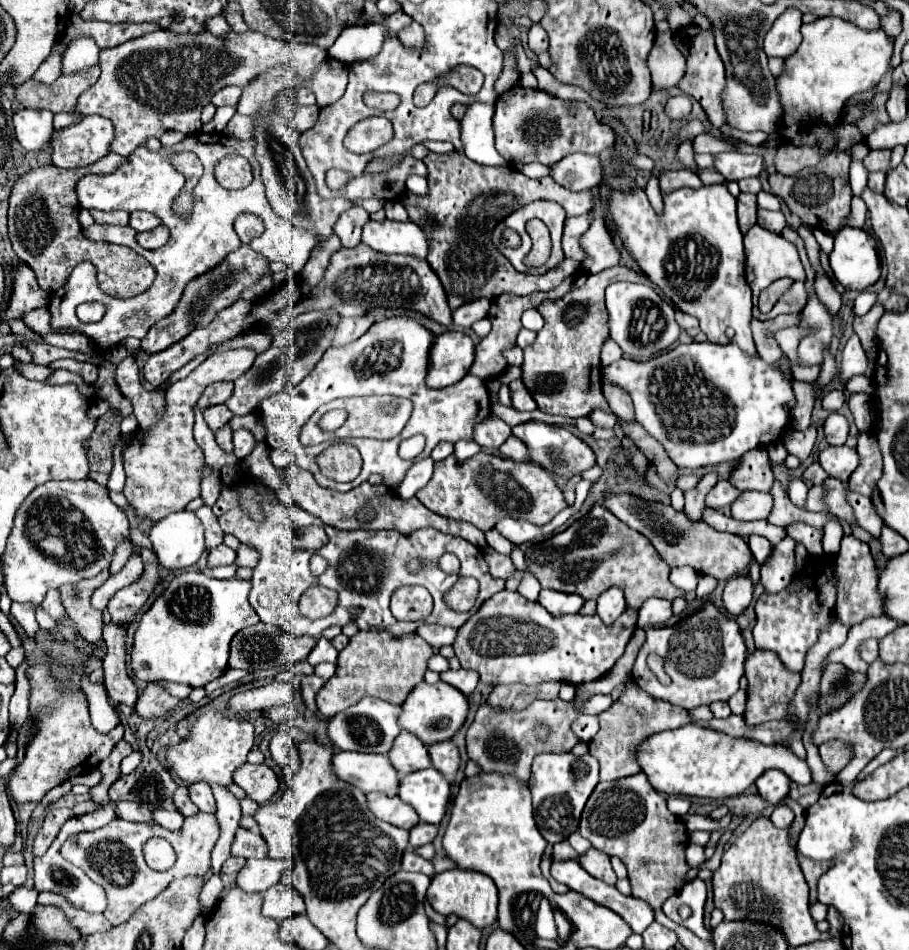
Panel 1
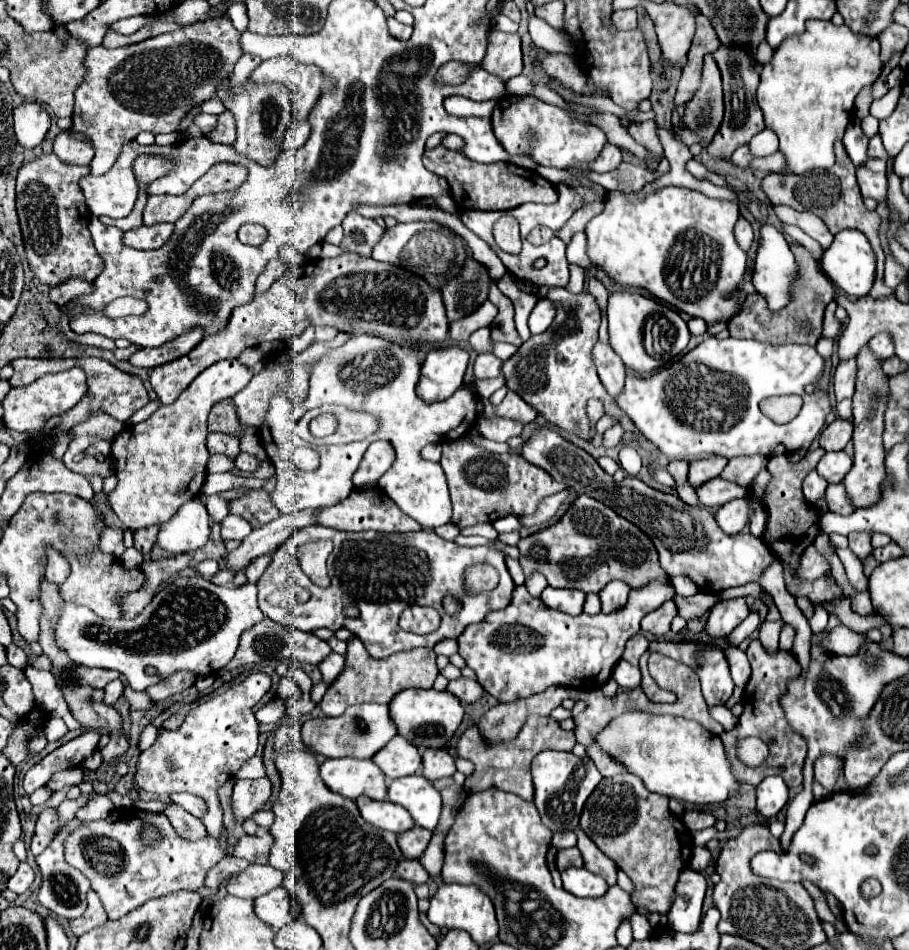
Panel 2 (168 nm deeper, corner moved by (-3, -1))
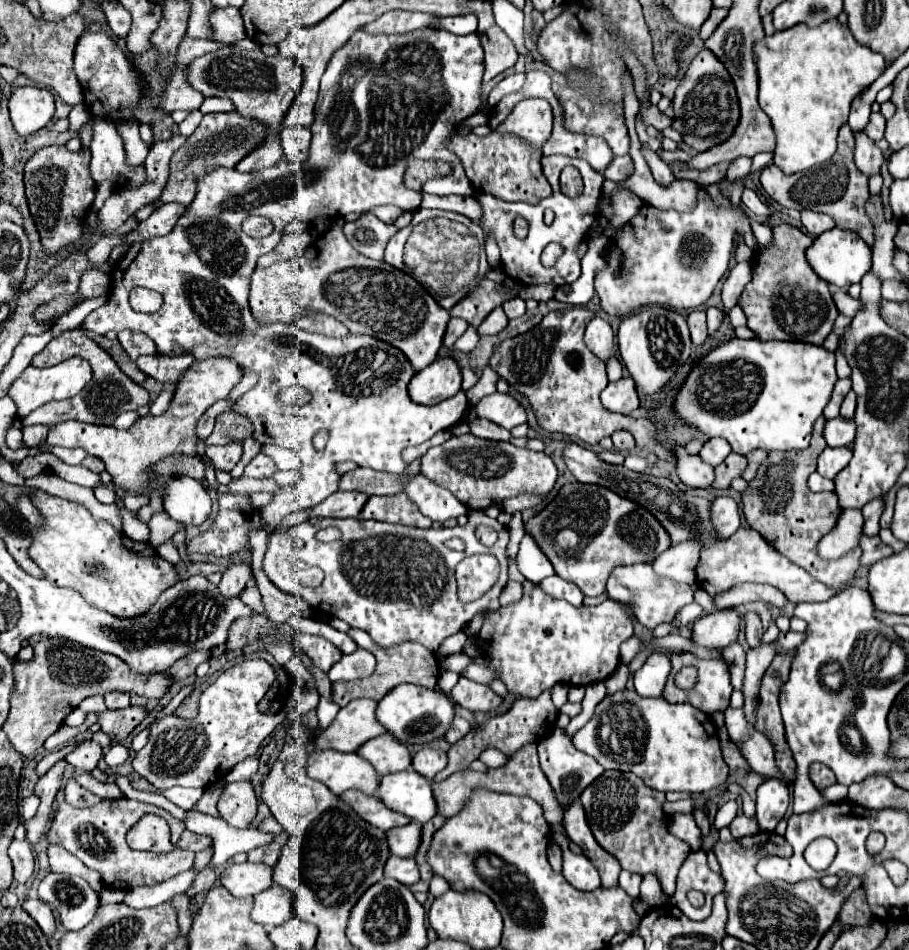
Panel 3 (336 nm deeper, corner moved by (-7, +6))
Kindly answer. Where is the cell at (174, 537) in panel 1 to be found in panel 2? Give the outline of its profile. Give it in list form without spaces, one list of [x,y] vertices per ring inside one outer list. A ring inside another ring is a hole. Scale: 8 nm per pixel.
[[[196,497],[182,505],[174,519],[160,525],[156,545],[170,555],[192,553],[204,547],[208,537],[210,517],[206,513],[204,503],[200,503],[200,499]]]

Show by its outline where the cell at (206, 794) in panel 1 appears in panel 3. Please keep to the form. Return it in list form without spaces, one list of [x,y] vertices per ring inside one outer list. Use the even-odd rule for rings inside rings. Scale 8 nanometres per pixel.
[[[176,786],[176,788],[164,790],[162,794],[164,794],[170,802],[174,802],[176,806],[180,806],[180,808],[184,808],[184,810],[190,810],[190,808],[198,802],[198,798],[204,794],[204,790],[194,790],[194,788],[180,788],[180,786]]]

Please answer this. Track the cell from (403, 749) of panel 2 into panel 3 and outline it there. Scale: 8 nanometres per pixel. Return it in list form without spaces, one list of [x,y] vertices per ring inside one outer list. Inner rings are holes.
[[[382,734],[370,742],[364,742],[356,754],[368,760],[380,776],[408,770],[412,764],[410,750],[392,734]]]

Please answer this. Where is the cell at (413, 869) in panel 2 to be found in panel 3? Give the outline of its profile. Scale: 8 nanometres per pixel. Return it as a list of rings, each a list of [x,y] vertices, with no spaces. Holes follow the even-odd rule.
[[[394,856],[388,858],[388,862],[384,866],[384,876],[394,878],[394,880],[402,882],[404,886],[410,886],[410,884],[420,880],[420,872],[418,872],[418,866],[416,866],[414,860],[410,860],[410,858],[394,858]]]

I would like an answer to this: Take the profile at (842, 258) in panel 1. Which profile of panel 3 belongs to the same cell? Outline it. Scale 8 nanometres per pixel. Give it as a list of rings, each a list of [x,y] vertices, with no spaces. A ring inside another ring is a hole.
[[[832,228],[832,230],[820,234],[818,238],[814,238],[812,246],[806,250],[806,262],[822,280],[836,284],[840,288],[846,288],[854,282],[860,282],[862,276],[870,270],[872,254],[870,254],[870,246],[866,246],[866,242],[862,242],[862,238],[858,238],[858,234],[854,234],[850,230]]]

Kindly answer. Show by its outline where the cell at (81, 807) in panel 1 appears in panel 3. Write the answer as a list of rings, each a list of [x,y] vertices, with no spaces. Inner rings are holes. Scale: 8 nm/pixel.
[[[68,778],[66,780],[66,786],[64,786],[64,792],[66,792],[66,802],[76,806],[76,808],[86,808],[86,806],[94,806],[100,802],[100,798],[92,792],[88,792],[86,788],[74,784],[74,778]]]

